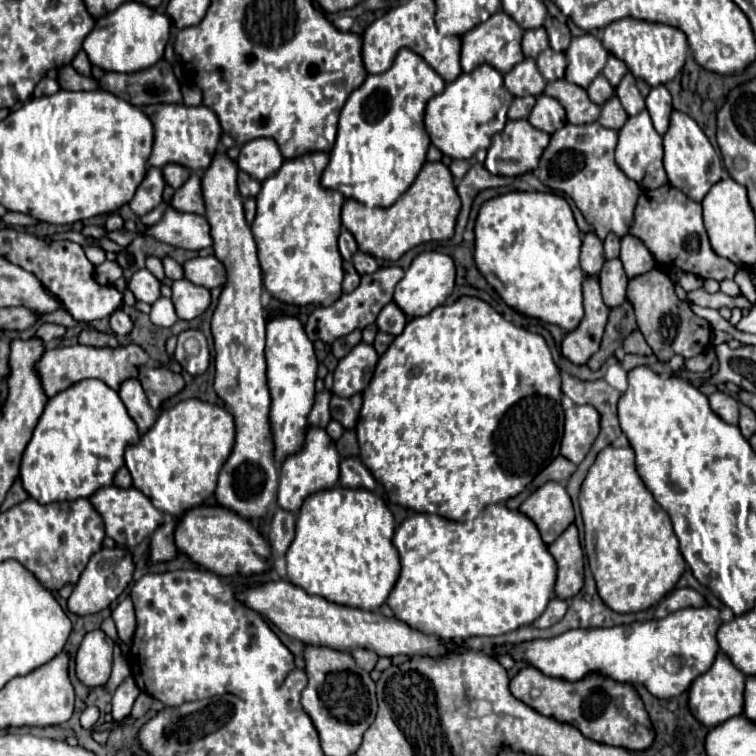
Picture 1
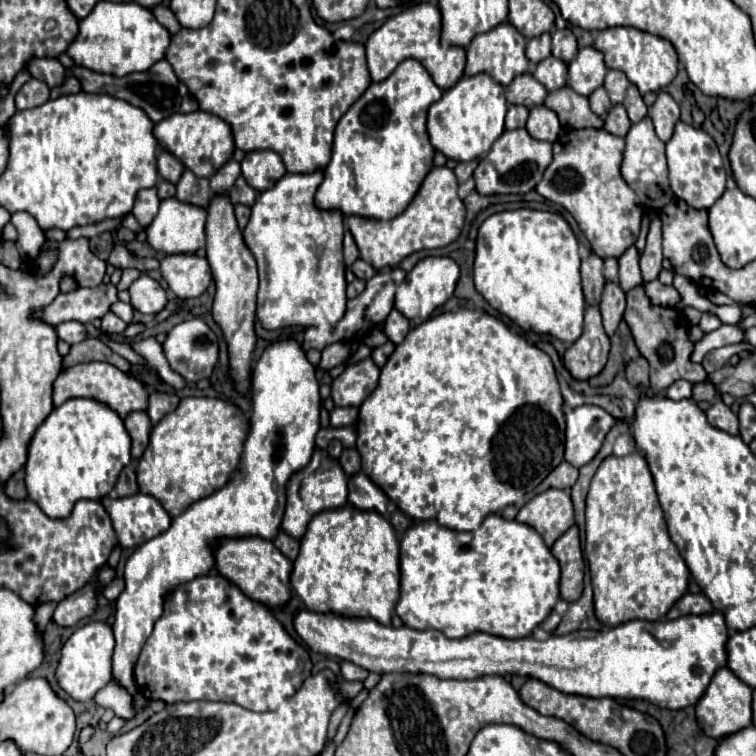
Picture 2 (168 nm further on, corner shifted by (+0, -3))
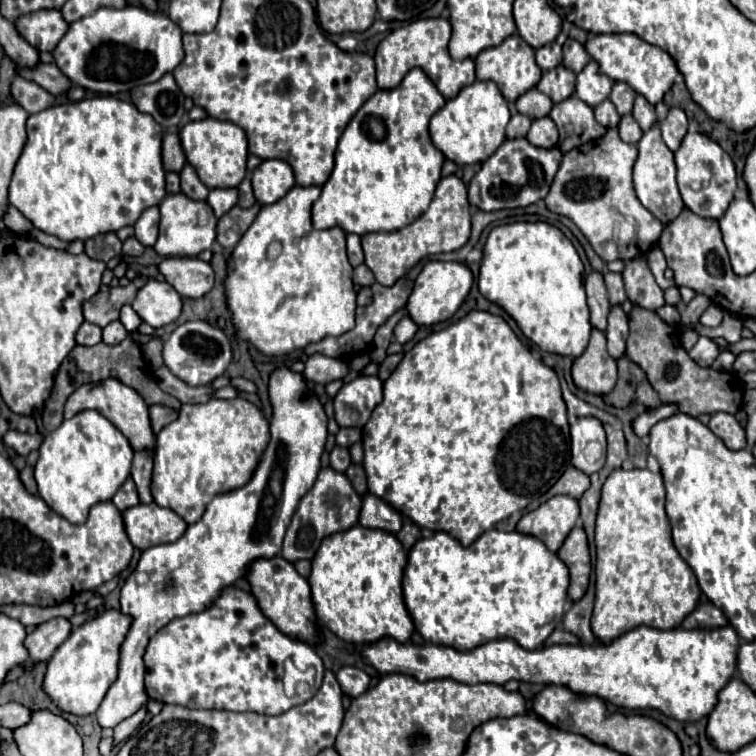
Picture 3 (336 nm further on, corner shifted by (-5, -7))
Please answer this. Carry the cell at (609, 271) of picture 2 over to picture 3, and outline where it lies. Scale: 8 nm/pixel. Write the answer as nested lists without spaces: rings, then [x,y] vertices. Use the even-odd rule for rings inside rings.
[[[607,271],[607,273],[605,273],[605,285],[607,285],[607,293],[609,293],[609,303],[611,303],[611,307],[621,305],[621,303],[627,299],[625,287],[623,287],[623,279],[621,279],[619,273]]]

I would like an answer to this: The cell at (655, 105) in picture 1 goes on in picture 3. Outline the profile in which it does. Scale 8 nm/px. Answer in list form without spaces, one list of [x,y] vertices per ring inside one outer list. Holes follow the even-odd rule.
[[[671,107],[667,119],[661,123],[661,133],[671,151],[677,151],[685,133],[687,133],[687,117],[681,109]]]

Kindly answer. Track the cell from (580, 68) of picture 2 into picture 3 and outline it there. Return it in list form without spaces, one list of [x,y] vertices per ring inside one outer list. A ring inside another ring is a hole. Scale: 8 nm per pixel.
[[[589,61],[587,67],[577,75],[575,95],[587,105],[595,107],[609,97],[611,87],[613,87],[613,81],[607,75],[599,73],[599,65],[595,61]]]

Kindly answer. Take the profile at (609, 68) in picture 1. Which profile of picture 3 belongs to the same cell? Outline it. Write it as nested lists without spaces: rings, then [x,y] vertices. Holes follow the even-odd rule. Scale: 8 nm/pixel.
[[[615,83],[609,99],[611,99],[613,105],[617,107],[617,113],[619,113],[619,115],[629,115],[631,109],[633,109],[635,95],[637,95],[637,93],[635,93],[627,83]]]

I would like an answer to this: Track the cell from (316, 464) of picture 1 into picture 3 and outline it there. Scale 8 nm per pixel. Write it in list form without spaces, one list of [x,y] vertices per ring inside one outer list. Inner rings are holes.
[[[331,467],[321,469],[313,489],[301,499],[301,503],[293,515],[293,521],[287,527],[281,557],[289,563],[297,563],[301,559],[311,561],[325,537],[347,531],[359,523],[359,505],[361,505],[361,497],[355,493],[355,489],[353,489],[351,481],[345,477],[345,473],[337,473]]]

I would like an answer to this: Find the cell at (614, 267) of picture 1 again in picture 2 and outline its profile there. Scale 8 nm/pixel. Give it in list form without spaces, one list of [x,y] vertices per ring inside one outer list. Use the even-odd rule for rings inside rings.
[[[608,281],[602,293],[602,301],[600,301],[600,313],[604,319],[604,329],[608,335],[612,335],[622,319],[626,307],[626,293],[620,289],[620,285],[616,281]]]

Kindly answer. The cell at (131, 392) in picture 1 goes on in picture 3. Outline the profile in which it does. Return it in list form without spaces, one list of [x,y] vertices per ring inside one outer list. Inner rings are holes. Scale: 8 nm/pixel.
[[[137,451],[133,457],[133,471],[131,479],[135,481],[139,489],[139,501],[141,503],[151,503],[151,471],[153,471],[153,457],[145,451]]]

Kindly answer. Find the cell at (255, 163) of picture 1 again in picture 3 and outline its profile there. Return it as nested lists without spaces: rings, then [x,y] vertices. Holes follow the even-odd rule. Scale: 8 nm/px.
[[[267,159],[253,171],[253,191],[255,199],[261,205],[271,205],[279,201],[287,189],[295,187],[293,169],[287,161],[281,159]]]

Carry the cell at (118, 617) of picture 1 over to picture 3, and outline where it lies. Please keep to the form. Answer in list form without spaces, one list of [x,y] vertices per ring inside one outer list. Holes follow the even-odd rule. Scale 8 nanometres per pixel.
[[[139,709],[133,717],[125,719],[123,723],[119,723],[119,725],[113,729],[113,747],[117,747],[119,743],[123,743],[125,739],[129,739],[131,733],[133,733],[133,731],[139,727],[139,723],[145,719],[145,715],[147,715],[147,711],[145,711],[145,709]]]

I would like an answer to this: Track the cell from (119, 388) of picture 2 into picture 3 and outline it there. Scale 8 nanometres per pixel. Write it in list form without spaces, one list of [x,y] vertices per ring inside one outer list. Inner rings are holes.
[[[105,379],[105,383],[101,385],[81,385],[65,403],[65,419],[85,411],[85,409],[93,409],[99,411],[103,417],[107,417],[129,441],[129,445],[133,449],[151,449],[155,447],[155,433],[151,431],[151,423],[149,423],[149,413],[147,413],[147,405],[141,399],[141,395],[137,391],[133,391],[131,387],[123,385],[117,379]]]

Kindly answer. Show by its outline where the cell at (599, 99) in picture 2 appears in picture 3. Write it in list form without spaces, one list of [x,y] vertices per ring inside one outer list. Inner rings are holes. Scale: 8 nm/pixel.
[[[605,99],[603,103],[599,103],[599,105],[595,107],[595,119],[597,119],[597,123],[603,125],[605,129],[615,129],[615,127],[619,125],[619,119],[621,119],[621,117],[619,117],[615,105],[613,105],[609,99]]]

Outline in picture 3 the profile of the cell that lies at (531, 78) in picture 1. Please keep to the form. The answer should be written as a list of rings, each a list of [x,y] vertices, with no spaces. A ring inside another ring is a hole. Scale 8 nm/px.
[[[533,87],[515,101],[515,107],[517,107],[519,113],[523,113],[531,119],[539,119],[539,117],[549,115],[549,111],[553,107],[553,101],[547,95],[543,95],[539,89]]]

